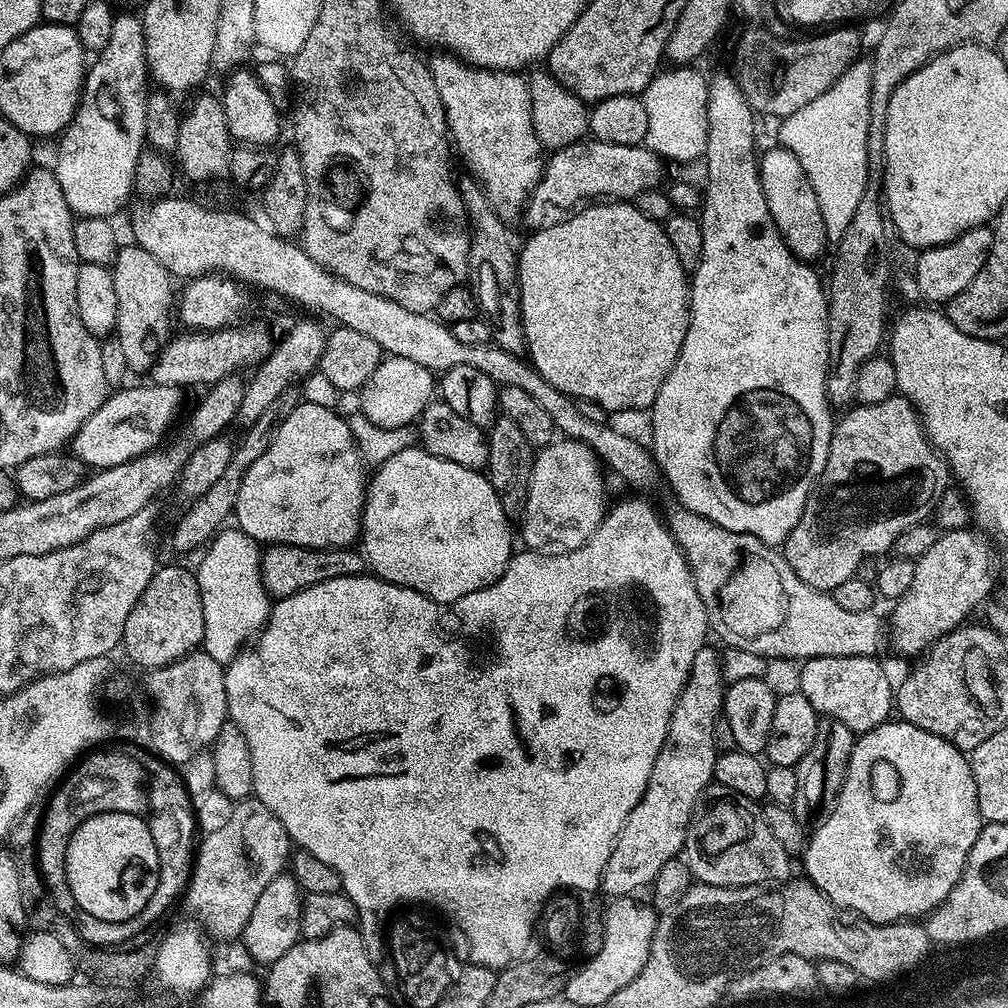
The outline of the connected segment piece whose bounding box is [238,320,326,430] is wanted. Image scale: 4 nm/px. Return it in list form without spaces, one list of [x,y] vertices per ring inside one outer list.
[[[304,320],[301,324],[294,325],[281,340],[279,337],[272,352],[252,372],[254,373],[252,381],[249,379],[244,385],[242,406],[238,417],[241,429],[247,430],[254,422],[258,422],[258,418],[277,403],[276,399],[283,394],[296,376],[305,378],[319,369],[325,337],[325,329],[320,329],[312,320]]]

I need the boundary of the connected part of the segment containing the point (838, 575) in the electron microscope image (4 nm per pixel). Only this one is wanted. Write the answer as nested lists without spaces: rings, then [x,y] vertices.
[[[894,394],[889,400],[877,404],[857,403],[845,412],[848,413],[841,420],[839,417],[835,421],[826,466],[816,479],[794,530],[790,530],[782,545],[786,562],[790,562],[794,574],[798,574],[802,582],[826,593],[857,575],[861,571],[860,563],[867,556],[880,556],[887,548],[889,551],[898,534],[927,521],[938,493],[945,487],[945,465],[936,449],[928,443],[916,409],[903,396]]]

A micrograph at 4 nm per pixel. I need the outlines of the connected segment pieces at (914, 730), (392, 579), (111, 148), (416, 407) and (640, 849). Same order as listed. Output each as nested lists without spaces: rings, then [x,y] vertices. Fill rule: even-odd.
[[[885,722],[869,732],[863,733],[852,745],[852,757],[846,770],[846,778],[842,782],[842,790],[836,799],[831,815],[823,819],[824,826],[816,833],[809,835],[802,853],[804,860],[803,875],[811,880],[813,886],[825,892],[835,902],[837,908],[864,916],[875,924],[894,924],[909,918],[924,918],[934,911],[954,890],[954,886],[964,873],[964,863],[968,861],[970,850],[978,838],[982,827],[978,810],[978,790],[974,786],[974,774],[969,757],[955,748],[950,742],[930,734],[913,724],[903,722]]]
[[[413,446],[394,454],[394,458],[390,458],[386,463],[379,465],[375,472],[366,489],[364,518],[362,521],[362,544],[364,540],[362,555],[367,567],[381,580],[410,590],[418,590],[422,595],[430,597],[439,604],[453,604],[455,600],[460,600],[466,594],[474,594],[474,590],[482,590],[486,586],[490,586],[500,576],[504,575],[506,566],[514,555],[514,547],[512,548],[512,532],[514,536],[514,528],[511,528],[513,525],[502,510],[498,494],[495,493],[494,486],[491,485],[489,477],[483,471],[458,466],[458,462],[446,462],[442,458],[431,456],[430,453],[424,451],[423,447]]]
[[[136,14],[117,15],[106,46],[99,49],[97,56],[100,57],[93,64],[91,61],[87,69],[84,90],[80,93],[80,105],[76,108],[76,114],[59,137],[60,149],[56,152],[54,171],[58,186],[62,186],[62,194],[66,194],[66,202],[77,217],[115,217],[115,212],[127,202],[128,195],[133,195],[135,167],[138,165],[140,154],[146,148],[144,135],[146,102],[150,95],[150,73],[145,46],[143,19]]]
[[[388,356],[381,360],[374,374],[359,389],[358,408],[366,418],[370,418],[370,422],[380,428],[407,428],[419,421],[424,409],[433,399],[432,392],[434,396],[434,374],[430,369],[418,366],[418,362],[410,362],[410,358]]]
[[[701,648],[694,658],[688,681],[672,711],[664,745],[654,762],[654,770],[650,770],[650,782],[646,782],[642,798],[630,810],[610,862],[606,862],[602,888],[609,892],[609,897],[632,896],[639,893],[636,892],[639,888],[647,889],[658,870],[681,855],[698,794],[713,783],[712,771],[718,755],[714,726],[722,716],[726,679],[721,653],[711,652],[710,648]]]

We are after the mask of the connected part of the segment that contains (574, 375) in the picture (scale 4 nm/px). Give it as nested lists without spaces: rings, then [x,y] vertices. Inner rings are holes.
[[[600,202],[595,206],[588,206],[585,212],[577,211],[575,214],[569,215],[560,223],[550,226],[549,228],[538,228],[531,233],[532,237],[525,242],[524,248],[519,249],[518,263],[520,265],[520,313],[522,314],[522,322],[524,323],[524,342],[526,345],[526,356],[533,368],[538,370],[538,374],[542,374],[542,378],[546,378],[546,382],[550,382],[550,386],[554,386],[558,390],[562,390],[568,396],[576,400],[589,400],[590,402],[598,402],[598,406],[602,406],[610,414],[616,412],[636,412],[639,408],[644,410],[651,409],[652,403],[658,398],[658,390],[662,386],[662,382],[670,374],[670,370],[676,365],[676,359],[680,357],[682,350],[682,342],[686,338],[686,330],[688,329],[688,302],[690,299],[690,280],[686,275],[682,262],[678,262],[678,254],[674,254],[674,246],[670,246],[670,238],[664,232],[664,225],[659,220],[651,220],[646,218],[646,214],[642,214],[642,210],[636,208],[632,202]]]

